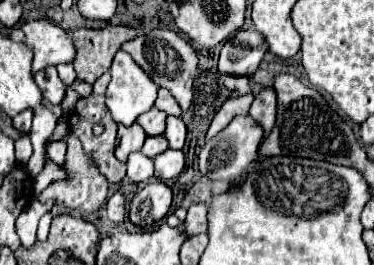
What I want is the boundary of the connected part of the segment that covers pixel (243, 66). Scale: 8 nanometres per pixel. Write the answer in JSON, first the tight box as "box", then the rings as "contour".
{"box":[218,27,268,75],"contour":[[[254,27],[240,29],[228,39],[220,51],[218,71],[220,75],[250,75],[258,69],[268,43]]]}

